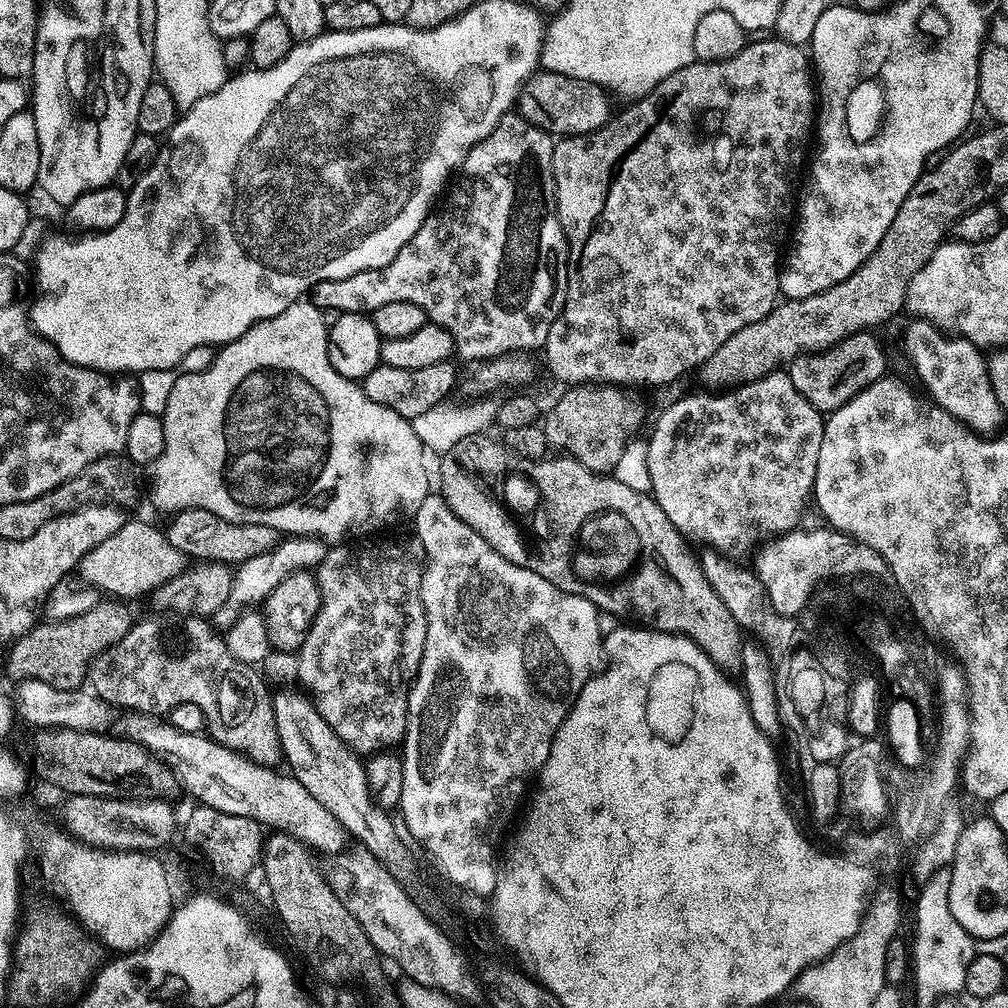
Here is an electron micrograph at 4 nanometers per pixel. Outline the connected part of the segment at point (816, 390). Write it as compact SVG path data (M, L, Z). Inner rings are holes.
M871 331L859 332L833 348L797 356L787 365L788 376L794 382L798 394L806 398L821 414L841 408L850 398L854 398L866 386L884 379L884 348L875 340Z

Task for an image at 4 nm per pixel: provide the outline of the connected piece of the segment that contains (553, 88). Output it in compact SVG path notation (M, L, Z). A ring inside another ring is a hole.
M537 70L520 85L518 112L553 137L581 136L608 123L610 111L607 98L605 89L589 80L581 80L579 76Z

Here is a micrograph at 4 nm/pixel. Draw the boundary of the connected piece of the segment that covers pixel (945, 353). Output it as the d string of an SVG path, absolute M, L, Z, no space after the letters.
M916 318L911 322L913 324L904 332L904 346L912 355L912 362L921 382L928 387L927 395L938 407L947 410L972 431L981 434L995 433L995 428L1006 416L1006 410L998 402L990 384L985 353L969 340L953 338L941 332L929 320Z

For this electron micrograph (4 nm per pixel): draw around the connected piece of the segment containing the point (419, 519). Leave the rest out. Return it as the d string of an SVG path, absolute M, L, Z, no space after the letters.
M430 494L414 509L416 516L416 528L414 534L422 542L424 547L424 577L422 578L422 602L426 610L426 646L422 650L422 662L416 672L416 678L408 694L408 729L402 741L402 759L404 773L402 774L402 798L398 809L399 815L404 815L403 827L418 840L424 840L431 854L444 867L449 878L456 884L462 884L484 898L491 897L496 889L496 877L498 875L498 852L496 856L496 843L508 824L508 815L521 807L526 793L529 791L533 777L539 773L540 767L546 762L550 754L550 746L556 737L558 726L566 718L568 711L574 706L582 686L596 675L605 659L602 631L600 632L601 613L586 598L578 594L570 594L558 590L546 578L534 574L534 570L526 570L498 554L450 506L446 506L444 497L439 494Z

